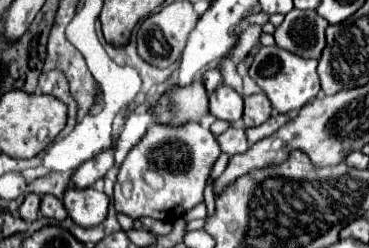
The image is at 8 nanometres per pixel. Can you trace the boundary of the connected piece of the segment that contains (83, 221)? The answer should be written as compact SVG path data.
M68 186L62 202L68 210L68 216L82 228L92 228L104 222L110 206L110 198L104 192L94 188L78 190L74 186Z

